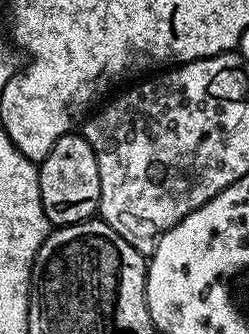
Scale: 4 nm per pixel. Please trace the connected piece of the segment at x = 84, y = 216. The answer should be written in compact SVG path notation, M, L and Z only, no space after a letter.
M83 132L68 133L54 143L50 155L38 166L38 188L42 195L44 216L53 226L77 225L93 220L100 213L100 176L98 159Z

